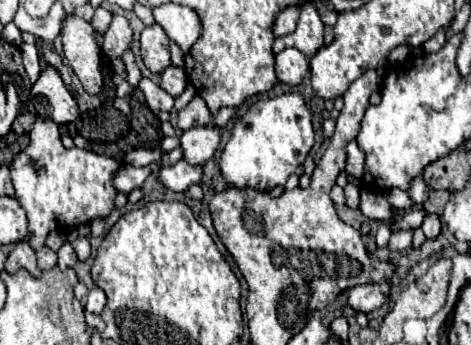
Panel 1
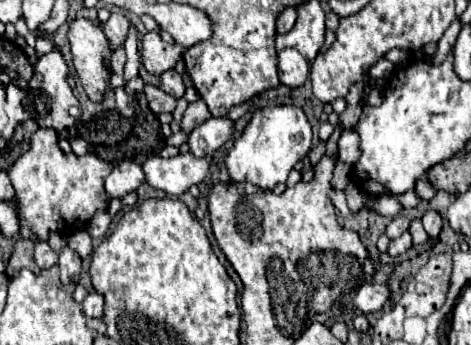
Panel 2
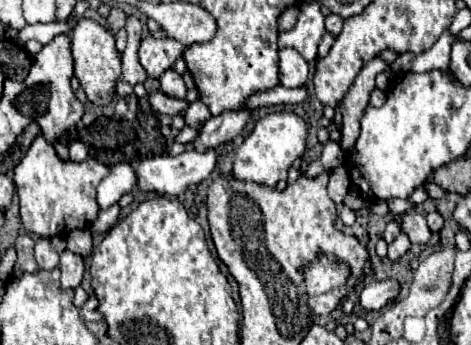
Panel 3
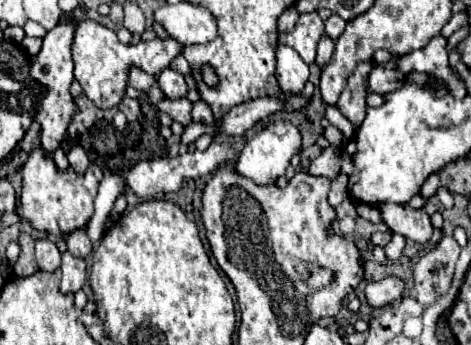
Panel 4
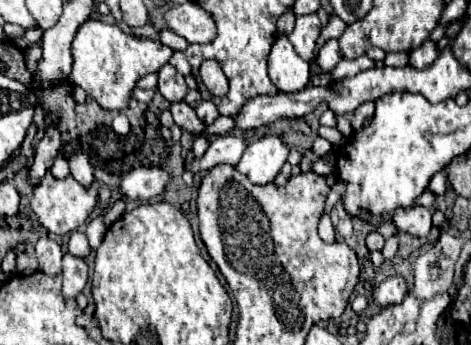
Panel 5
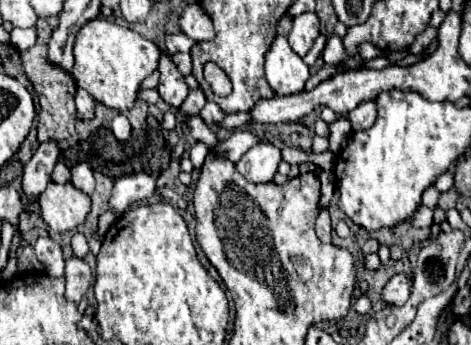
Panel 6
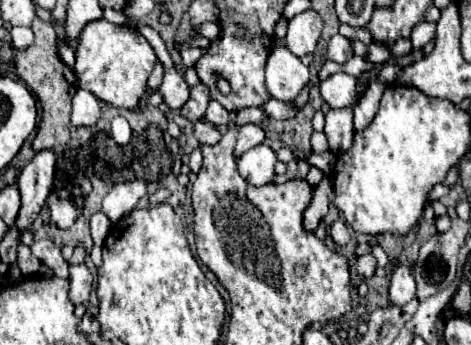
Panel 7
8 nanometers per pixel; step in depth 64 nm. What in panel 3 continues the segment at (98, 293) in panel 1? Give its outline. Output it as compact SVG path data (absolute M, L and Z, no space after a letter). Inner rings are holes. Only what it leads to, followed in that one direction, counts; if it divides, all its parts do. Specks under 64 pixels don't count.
M88 298L88 302L82 306L82 318L95 322L102 319L101 313L98 312L98 300L96 298Z

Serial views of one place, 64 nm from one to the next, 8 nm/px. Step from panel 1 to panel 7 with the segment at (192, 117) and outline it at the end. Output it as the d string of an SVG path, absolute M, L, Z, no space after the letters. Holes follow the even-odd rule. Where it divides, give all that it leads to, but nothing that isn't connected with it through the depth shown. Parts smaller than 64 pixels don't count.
M210 102L208 110L206 110L206 120L212 122L214 126L226 126L230 120L232 120L232 114L218 102Z

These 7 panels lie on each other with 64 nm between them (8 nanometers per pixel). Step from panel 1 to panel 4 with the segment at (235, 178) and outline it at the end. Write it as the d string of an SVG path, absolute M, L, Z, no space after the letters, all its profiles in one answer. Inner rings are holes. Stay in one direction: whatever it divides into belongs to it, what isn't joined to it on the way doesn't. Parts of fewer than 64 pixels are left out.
M276 122L276 124L270 124L266 126L260 134L256 134L252 140L246 142L244 150L240 152L240 158L236 162L236 172L240 172L242 176L250 178L252 182L256 184L274 184L276 178L284 176L288 164L290 164L290 158L294 154L300 152L300 130L292 124L286 124L286 122Z

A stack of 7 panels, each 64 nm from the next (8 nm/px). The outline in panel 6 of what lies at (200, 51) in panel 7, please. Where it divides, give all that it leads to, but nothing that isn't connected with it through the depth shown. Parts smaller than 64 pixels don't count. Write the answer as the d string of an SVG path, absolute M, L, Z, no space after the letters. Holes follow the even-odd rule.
M178 52L170 56L182 75L186 76L192 72L192 58L189 52Z

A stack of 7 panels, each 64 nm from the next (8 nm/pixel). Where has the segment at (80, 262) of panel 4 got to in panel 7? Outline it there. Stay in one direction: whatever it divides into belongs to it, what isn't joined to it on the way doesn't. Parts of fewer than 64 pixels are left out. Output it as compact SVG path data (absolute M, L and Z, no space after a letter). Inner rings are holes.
M84 264L70 266L70 298L74 306L88 304L88 296L92 290L92 274Z

